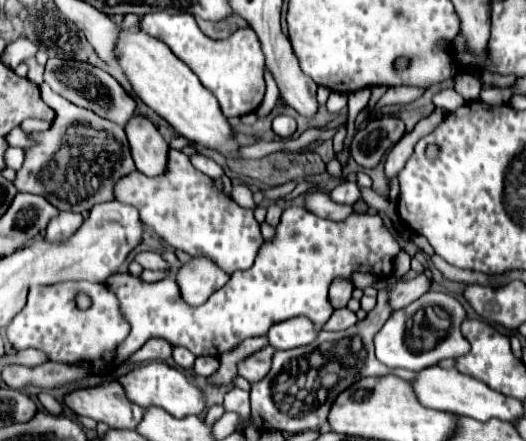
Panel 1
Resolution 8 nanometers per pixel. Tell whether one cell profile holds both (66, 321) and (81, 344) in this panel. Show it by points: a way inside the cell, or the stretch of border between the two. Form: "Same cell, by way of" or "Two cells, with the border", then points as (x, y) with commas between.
Same cell, by way of (70, 336)

